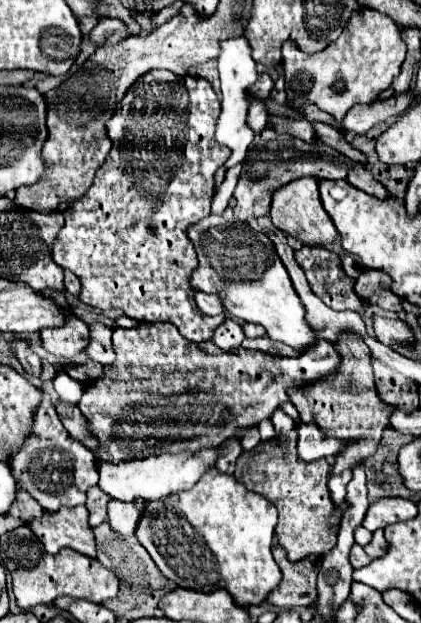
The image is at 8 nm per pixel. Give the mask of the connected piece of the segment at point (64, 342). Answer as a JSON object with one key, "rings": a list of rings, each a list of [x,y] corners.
{"rings":[[[65,312],[65,324],[59,328],[45,328],[39,332],[45,350],[55,356],[71,358],[85,350],[89,342],[89,330],[83,320]]]}

